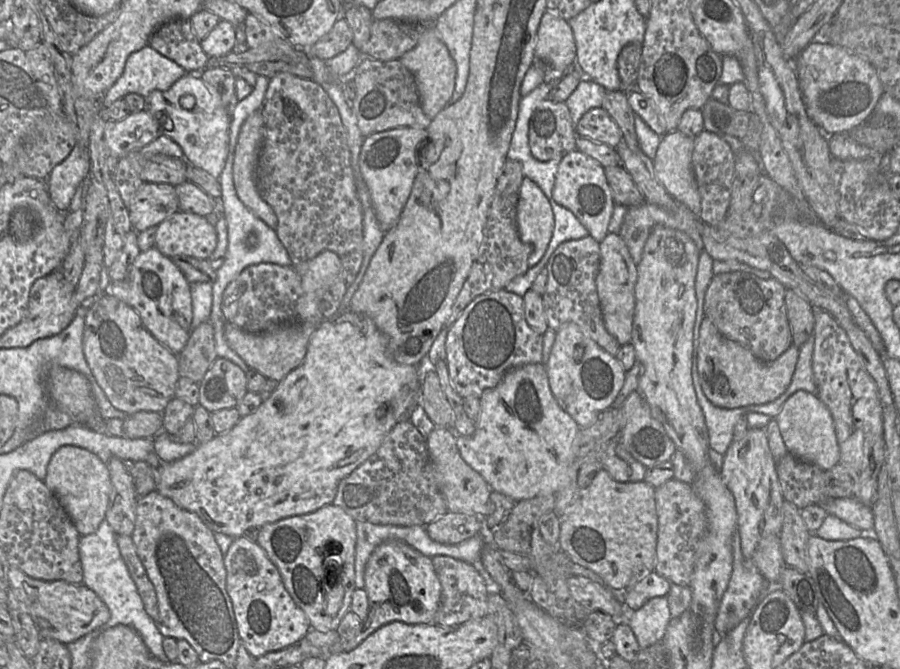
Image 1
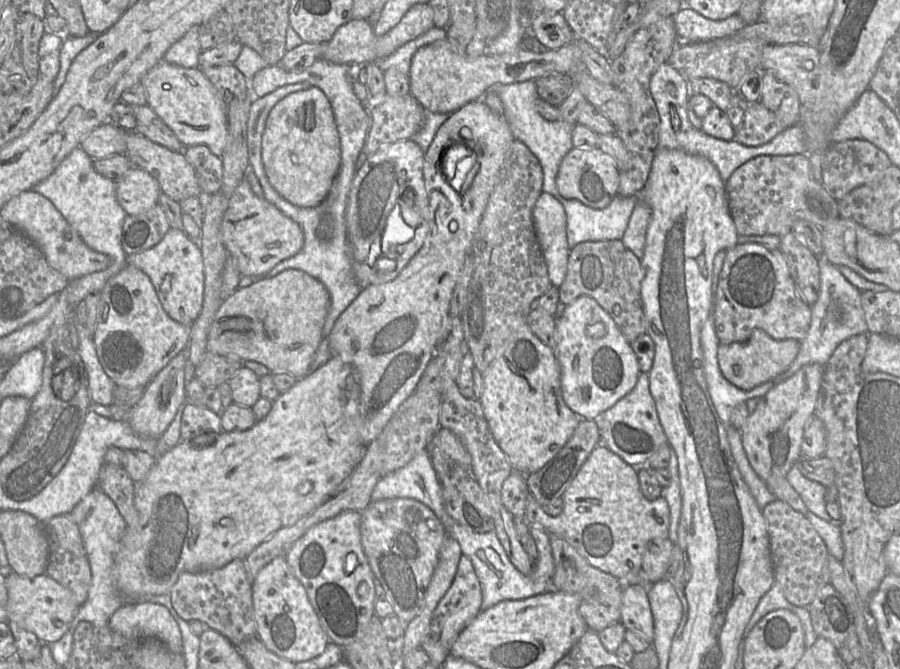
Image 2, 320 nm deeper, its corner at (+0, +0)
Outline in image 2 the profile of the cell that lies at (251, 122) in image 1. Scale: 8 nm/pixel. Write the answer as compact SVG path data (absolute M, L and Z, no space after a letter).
M317 87L286 96L270 111L262 136L262 162L270 185L298 207L314 207L328 196L341 162L331 104Z

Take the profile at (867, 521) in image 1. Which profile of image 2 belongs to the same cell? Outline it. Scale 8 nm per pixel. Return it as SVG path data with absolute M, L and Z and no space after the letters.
M795 463L785 477L799 494L808 511L825 521L832 521L826 511L826 487L824 485L804 477Z

